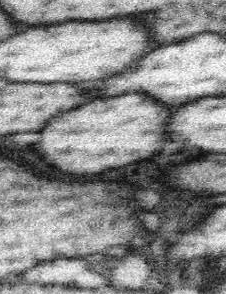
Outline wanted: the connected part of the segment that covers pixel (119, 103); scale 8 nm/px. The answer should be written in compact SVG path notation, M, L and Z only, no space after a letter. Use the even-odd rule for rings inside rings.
M140 92L96 98L50 119L50 124L40 130L42 140L38 142L38 150L42 160L62 174L84 176L122 168L154 156L168 142L166 122L172 118L175 108Z

